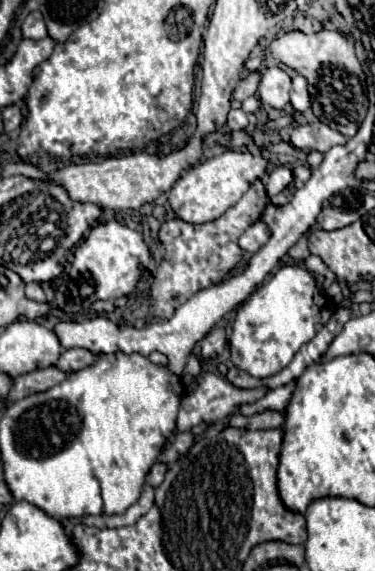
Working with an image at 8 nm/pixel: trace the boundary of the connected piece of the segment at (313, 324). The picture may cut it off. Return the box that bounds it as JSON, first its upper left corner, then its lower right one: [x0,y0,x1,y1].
[230,266,334,378]

